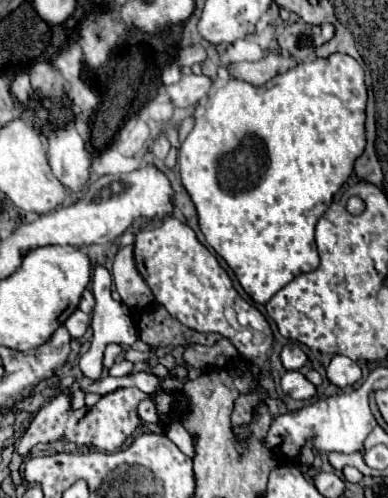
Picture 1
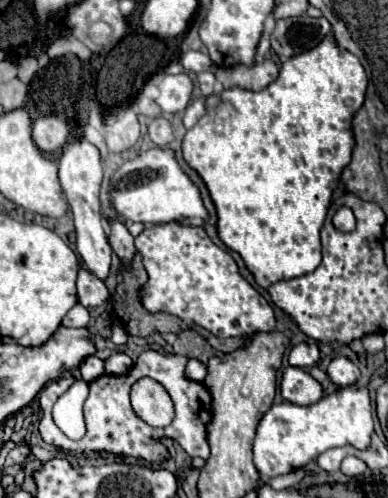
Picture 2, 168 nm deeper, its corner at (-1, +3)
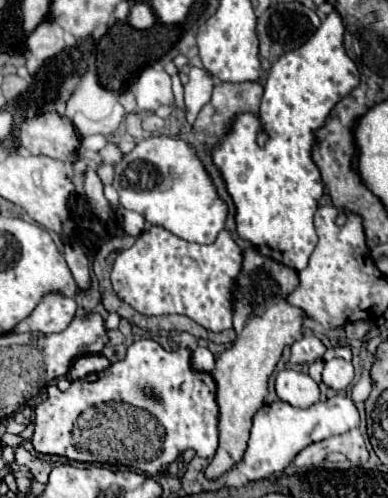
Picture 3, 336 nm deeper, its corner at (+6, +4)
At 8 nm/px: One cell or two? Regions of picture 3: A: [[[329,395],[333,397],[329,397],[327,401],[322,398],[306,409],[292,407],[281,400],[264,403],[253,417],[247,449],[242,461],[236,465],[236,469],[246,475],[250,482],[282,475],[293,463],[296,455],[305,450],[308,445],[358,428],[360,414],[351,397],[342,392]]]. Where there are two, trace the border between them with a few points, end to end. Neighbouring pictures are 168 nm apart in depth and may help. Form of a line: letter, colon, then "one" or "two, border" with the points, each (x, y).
A: one

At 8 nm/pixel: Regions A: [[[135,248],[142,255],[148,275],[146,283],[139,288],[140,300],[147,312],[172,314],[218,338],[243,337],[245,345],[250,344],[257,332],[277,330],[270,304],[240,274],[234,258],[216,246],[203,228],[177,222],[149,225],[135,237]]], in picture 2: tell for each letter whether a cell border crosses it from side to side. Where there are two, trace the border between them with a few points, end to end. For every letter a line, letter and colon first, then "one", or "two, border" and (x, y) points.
A: one

